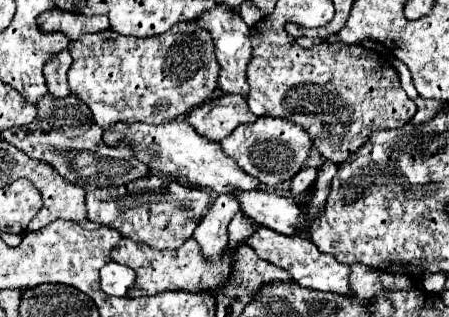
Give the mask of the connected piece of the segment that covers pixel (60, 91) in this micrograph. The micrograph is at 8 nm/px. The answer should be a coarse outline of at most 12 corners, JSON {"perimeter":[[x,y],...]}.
{"perimeter":[[69,51],[53,55],[43,75],[53,97],[67,97]]}

